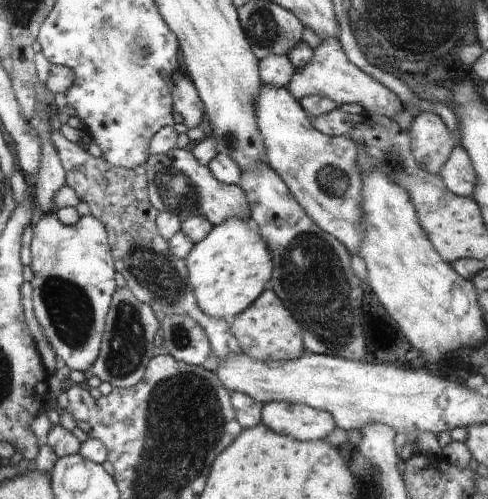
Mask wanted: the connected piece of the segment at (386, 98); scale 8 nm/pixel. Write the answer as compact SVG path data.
M327 37L323 39L321 45L313 49L311 61L303 69L297 69L293 73L287 88L297 101L309 95L329 97L338 107L353 103L353 105L361 105L365 114L381 115L391 120L403 109L403 103L395 93L349 61L337 37Z

